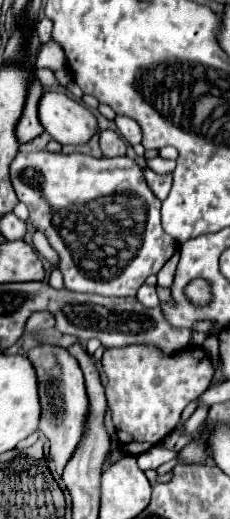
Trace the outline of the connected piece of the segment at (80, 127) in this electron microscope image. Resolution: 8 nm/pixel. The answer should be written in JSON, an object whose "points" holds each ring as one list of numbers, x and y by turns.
{"points":[[47,90,39,100,39,120,59,144,85,144,97,134,97,118,65,92]]}

